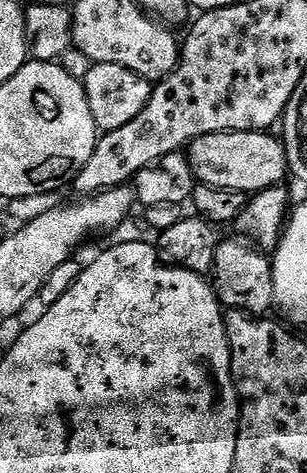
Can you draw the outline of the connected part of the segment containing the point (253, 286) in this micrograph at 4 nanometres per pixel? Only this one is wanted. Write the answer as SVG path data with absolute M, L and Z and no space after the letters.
M233 235L219 240L216 247L212 284L218 302L227 310L235 309L241 313L249 313L252 317L265 318L274 303L274 266L271 258L258 246L250 244L241 236Z

